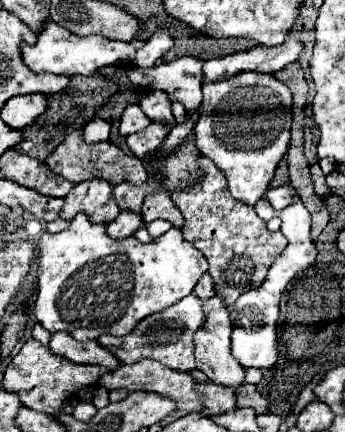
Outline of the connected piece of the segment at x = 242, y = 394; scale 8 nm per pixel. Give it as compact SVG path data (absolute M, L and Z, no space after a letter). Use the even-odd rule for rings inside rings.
M241 385L241 389L237 391L237 407L251 407L257 415L267 413L269 409L267 399L257 391L255 385Z

